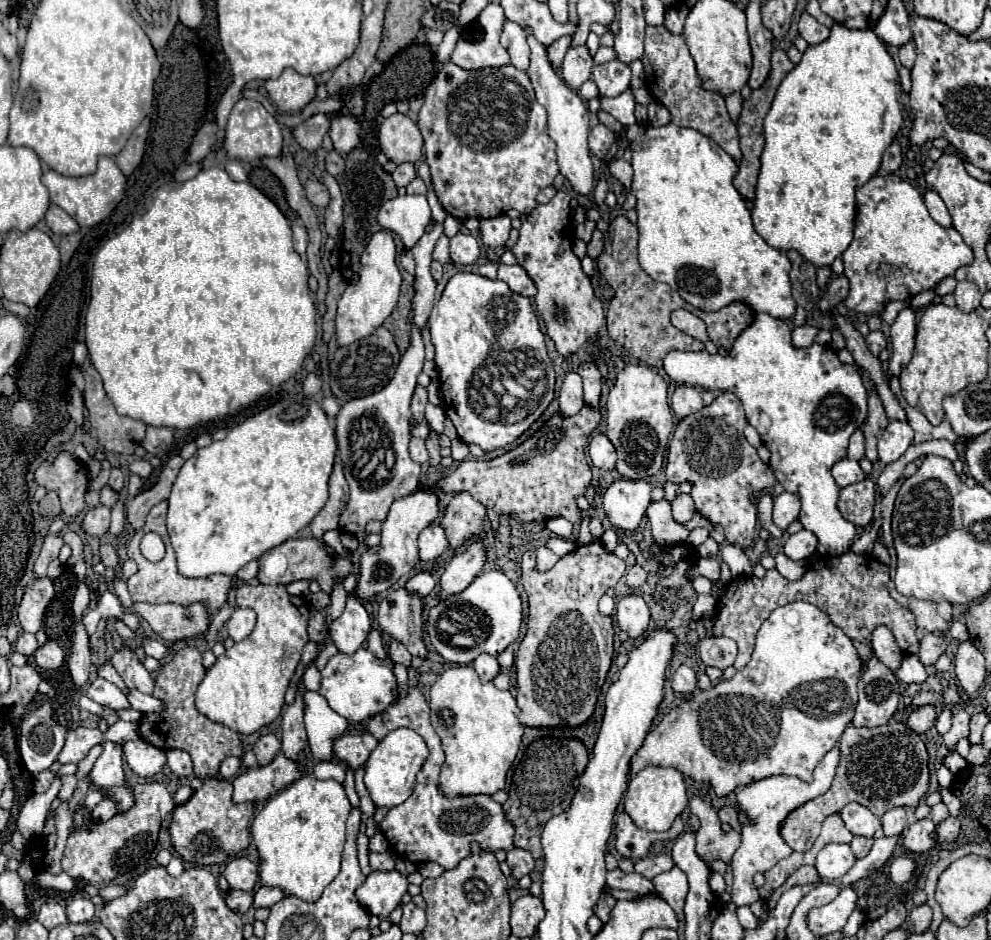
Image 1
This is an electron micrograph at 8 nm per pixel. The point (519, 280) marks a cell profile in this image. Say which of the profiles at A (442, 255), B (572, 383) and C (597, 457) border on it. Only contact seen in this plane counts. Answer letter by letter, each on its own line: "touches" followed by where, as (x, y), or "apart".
A: apart
B: apart
C: apart

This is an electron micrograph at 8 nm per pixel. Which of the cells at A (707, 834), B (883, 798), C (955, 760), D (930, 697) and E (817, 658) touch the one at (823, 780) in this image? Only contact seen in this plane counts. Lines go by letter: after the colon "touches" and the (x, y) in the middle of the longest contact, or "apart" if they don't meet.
A: touches (736, 848)
B: touches (807, 801)
C: apart
D: apart
E: touches (788, 775)

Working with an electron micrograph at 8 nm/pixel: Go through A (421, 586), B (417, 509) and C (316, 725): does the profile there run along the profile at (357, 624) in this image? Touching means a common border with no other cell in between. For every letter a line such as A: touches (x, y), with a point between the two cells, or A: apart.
A: apart
B: touches (356, 598)
C: apart

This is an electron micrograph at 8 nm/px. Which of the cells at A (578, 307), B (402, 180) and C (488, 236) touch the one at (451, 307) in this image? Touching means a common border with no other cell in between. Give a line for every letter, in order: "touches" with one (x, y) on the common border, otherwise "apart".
A: touches (538, 317)
B: apart
C: apart

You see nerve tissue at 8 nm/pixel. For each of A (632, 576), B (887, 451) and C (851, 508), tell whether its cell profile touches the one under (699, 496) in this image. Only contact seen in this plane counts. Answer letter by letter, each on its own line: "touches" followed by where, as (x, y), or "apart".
A: apart
B: apart
C: apart

